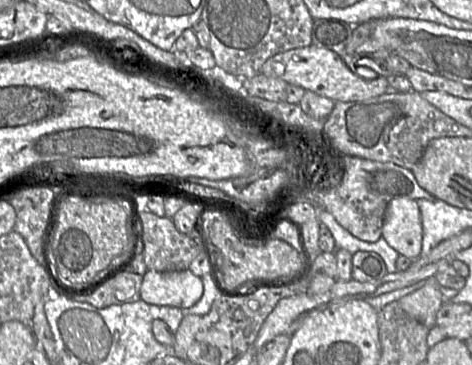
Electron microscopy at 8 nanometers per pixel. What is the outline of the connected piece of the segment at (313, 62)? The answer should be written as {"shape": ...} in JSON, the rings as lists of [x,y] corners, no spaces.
{"shape":[[[312,44],[272,56],[263,64],[260,73],[268,77],[280,78],[288,84],[300,86],[335,102],[370,99],[388,93],[390,88],[388,77],[363,79],[355,74],[337,53]]]}

